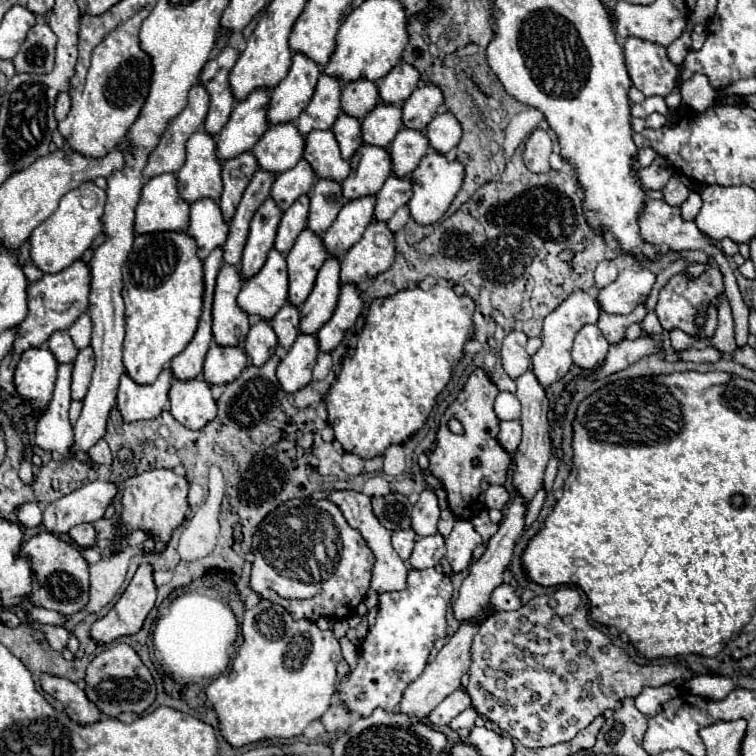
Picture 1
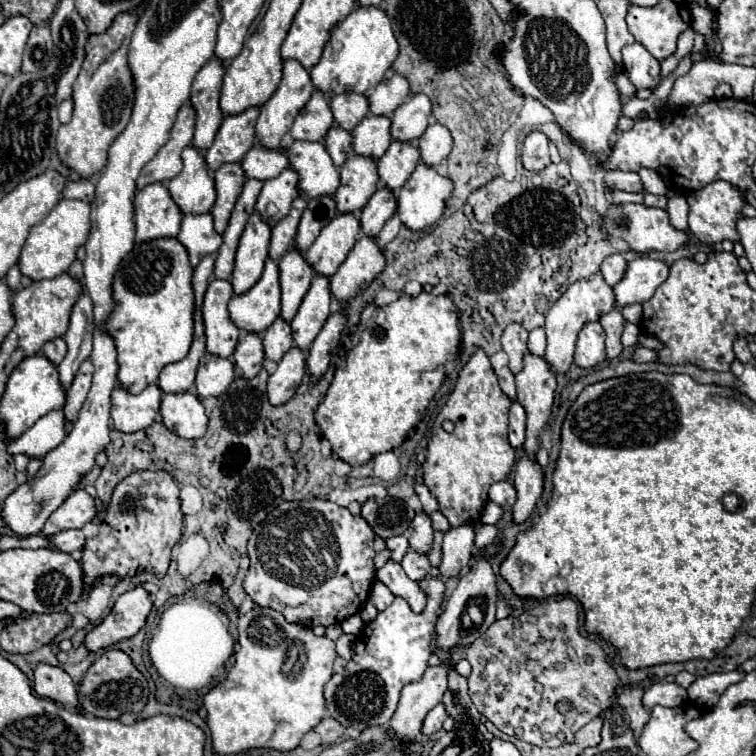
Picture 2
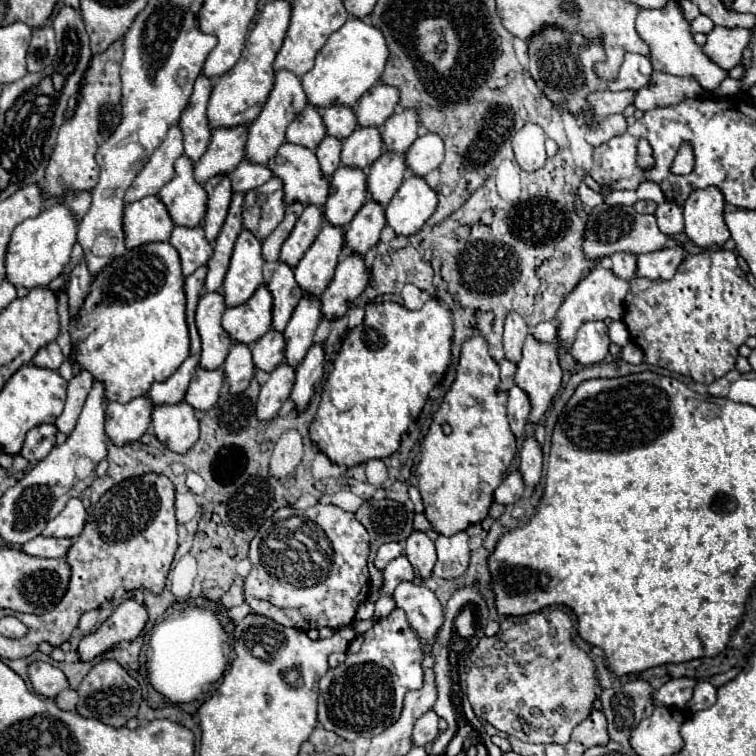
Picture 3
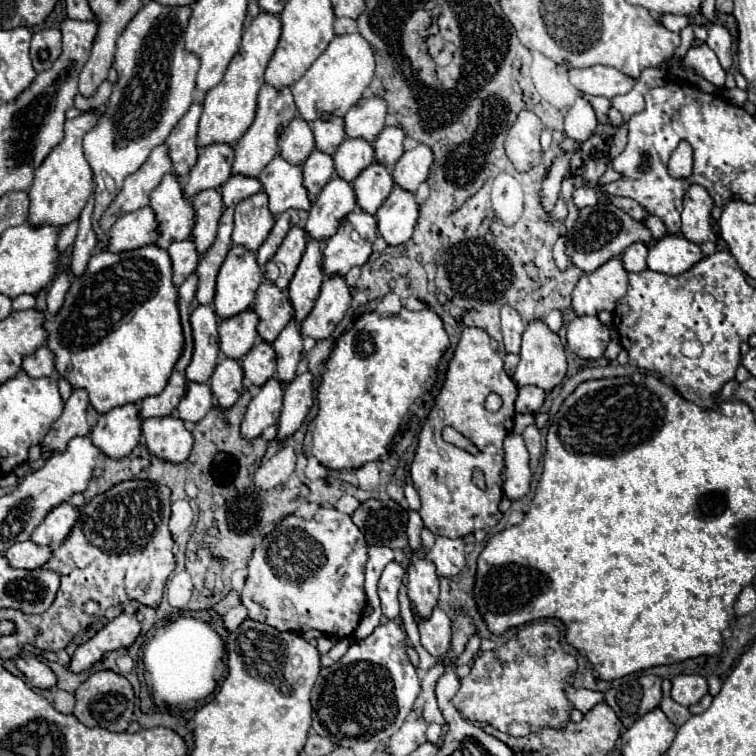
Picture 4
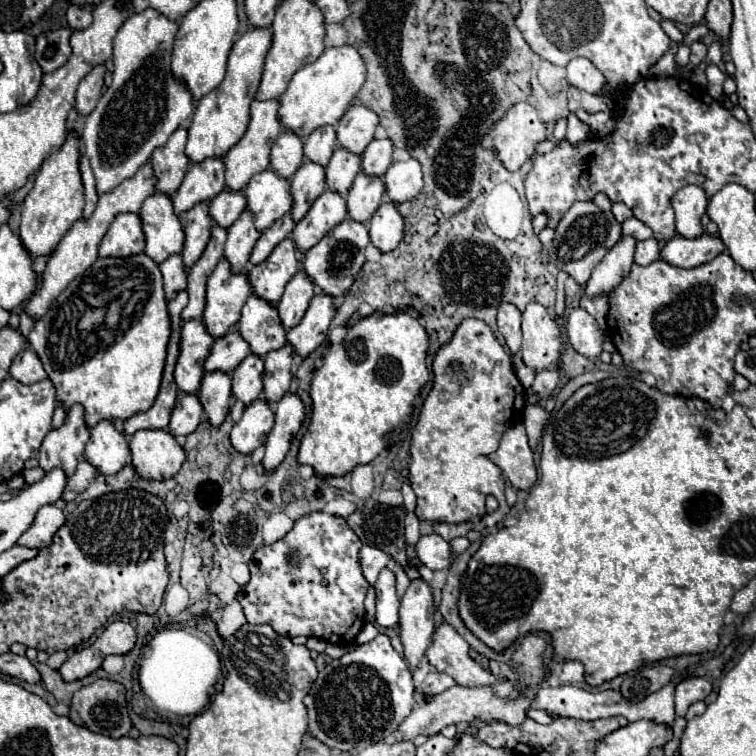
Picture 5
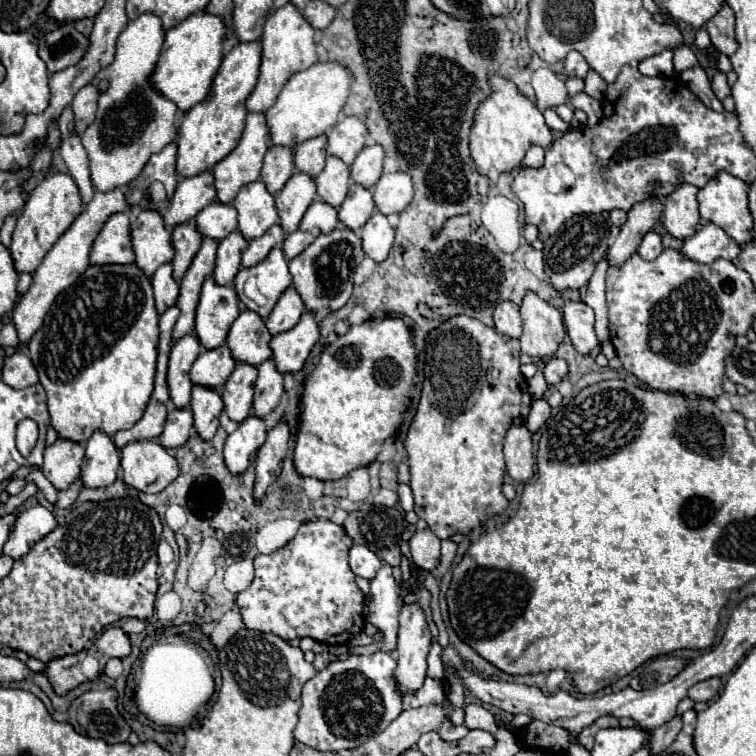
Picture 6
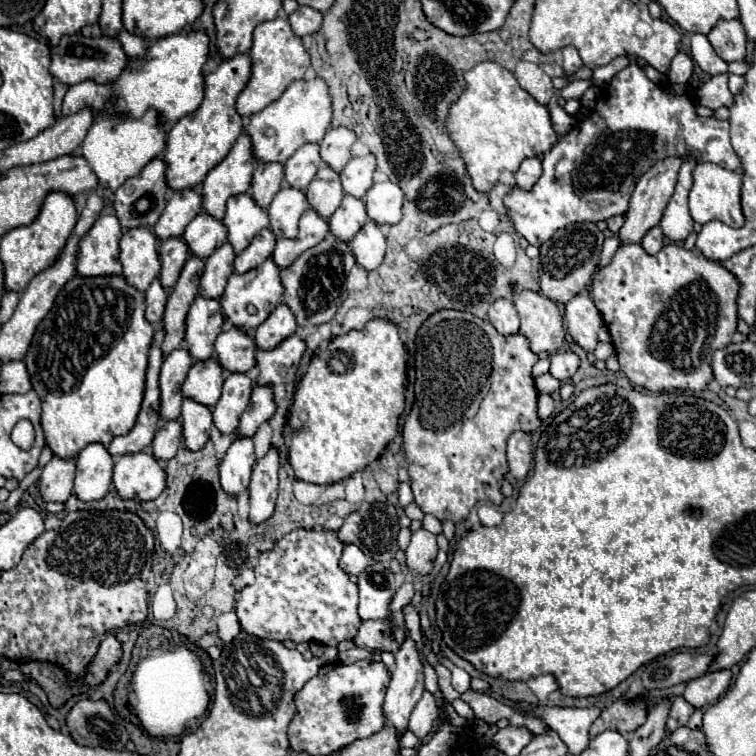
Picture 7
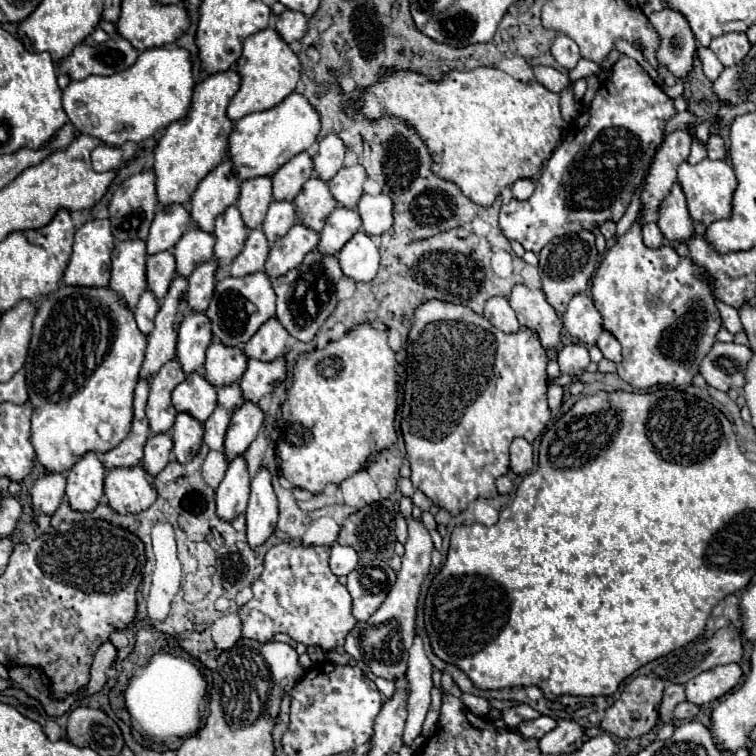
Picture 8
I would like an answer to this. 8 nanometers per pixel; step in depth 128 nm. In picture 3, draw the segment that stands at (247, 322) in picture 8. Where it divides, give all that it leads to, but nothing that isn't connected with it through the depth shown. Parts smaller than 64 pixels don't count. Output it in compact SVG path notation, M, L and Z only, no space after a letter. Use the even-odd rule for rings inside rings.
M306 206L302 216L298 218L292 234L282 246L280 262L286 262L288 266L296 266L304 252L310 248L314 238L318 236L320 228L324 224L324 210L320 206Z

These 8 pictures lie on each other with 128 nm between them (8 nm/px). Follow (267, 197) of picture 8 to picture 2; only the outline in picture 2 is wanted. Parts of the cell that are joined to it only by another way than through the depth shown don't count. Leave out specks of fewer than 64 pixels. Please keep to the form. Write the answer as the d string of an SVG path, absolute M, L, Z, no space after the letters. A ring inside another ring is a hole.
M314 90L308 104L296 116L290 134L296 140L324 140L332 124L334 114L330 110L330 98L322 90Z

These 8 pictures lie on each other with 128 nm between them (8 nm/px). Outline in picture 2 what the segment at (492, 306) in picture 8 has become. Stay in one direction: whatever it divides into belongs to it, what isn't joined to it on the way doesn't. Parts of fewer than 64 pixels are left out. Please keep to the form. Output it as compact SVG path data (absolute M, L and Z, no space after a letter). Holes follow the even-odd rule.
M510 324L502 334L502 348L510 358L510 370L518 374L522 370L522 358L526 354L528 332L520 324Z

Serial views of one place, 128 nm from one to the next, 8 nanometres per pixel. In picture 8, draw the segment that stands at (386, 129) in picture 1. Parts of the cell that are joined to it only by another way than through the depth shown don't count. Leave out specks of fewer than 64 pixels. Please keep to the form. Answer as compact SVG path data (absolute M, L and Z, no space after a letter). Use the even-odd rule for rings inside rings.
M312 176L304 184L300 194L294 198L294 204L296 204L298 220L316 232L324 228L326 218L338 206L338 202L332 198L328 190L328 182L324 182L318 176Z

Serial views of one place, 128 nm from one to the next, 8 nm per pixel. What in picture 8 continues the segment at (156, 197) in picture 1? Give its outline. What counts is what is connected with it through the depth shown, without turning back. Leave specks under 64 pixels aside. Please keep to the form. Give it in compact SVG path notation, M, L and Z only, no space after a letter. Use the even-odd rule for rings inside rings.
M108 218L86 222L76 230L64 282L70 286L108 286L112 248L114 236Z

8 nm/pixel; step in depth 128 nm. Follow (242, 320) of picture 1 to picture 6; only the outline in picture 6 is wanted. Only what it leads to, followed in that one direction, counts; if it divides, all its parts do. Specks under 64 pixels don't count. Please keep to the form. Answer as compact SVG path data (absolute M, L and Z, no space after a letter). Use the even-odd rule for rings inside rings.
M186 334L184 338L176 340L170 352L170 364L168 364L168 388L170 398L178 408L188 406L190 394L192 394L192 380L190 380L190 368L192 362L200 356L202 346L196 334Z

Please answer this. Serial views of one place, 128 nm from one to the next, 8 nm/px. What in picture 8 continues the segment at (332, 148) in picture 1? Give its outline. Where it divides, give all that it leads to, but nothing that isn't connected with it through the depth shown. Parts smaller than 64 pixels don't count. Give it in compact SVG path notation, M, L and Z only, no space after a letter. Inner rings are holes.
M228 206L216 220L216 246L214 246L214 258L220 260L220 270L228 268L230 262L240 254L244 248L244 242L250 234L250 228L244 224L240 210L236 206Z

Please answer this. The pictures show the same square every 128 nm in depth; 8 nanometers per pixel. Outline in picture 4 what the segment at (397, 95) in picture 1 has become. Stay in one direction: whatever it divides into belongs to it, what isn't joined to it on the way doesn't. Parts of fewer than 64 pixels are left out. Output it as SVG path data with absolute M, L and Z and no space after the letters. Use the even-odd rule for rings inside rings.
M380 96L362 98L344 116L346 134L350 138L364 138L364 140L372 142L382 132L384 118L386 118L384 98L380 98Z

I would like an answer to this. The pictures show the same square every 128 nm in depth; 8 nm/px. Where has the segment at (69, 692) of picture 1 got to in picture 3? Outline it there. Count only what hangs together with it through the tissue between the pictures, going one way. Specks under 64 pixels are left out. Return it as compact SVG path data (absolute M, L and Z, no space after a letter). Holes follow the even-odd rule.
M32 662L30 664L30 682L36 694L46 698L56 698L62 690L68 688L68 680L64 672L46 662Z

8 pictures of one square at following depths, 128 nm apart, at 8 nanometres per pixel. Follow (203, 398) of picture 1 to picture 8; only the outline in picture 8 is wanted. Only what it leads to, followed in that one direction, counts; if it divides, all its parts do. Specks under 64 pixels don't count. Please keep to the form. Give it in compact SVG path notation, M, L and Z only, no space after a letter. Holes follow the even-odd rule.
M144 466L108 470L104 494L108 498L110 508L114 508L120 514L138 514L152 506L158 496Z

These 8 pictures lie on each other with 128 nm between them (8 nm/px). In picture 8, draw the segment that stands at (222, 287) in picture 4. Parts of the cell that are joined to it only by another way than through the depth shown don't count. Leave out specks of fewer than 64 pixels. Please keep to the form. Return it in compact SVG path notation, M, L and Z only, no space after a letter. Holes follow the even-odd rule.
M186 314L178 332L176 358L186 374L202 368L206 360L206 348L212 342L212 326L208 326L206 314Z

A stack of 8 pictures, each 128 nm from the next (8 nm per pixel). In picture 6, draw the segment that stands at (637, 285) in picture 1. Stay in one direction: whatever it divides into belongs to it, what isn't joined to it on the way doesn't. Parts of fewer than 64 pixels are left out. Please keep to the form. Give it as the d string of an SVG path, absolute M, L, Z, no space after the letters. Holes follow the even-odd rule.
M706 224L694 236L686 238L680 252L688 260L700 264L712 264L716 258L734 260L740 254L742 246L738 246L720 226Z

